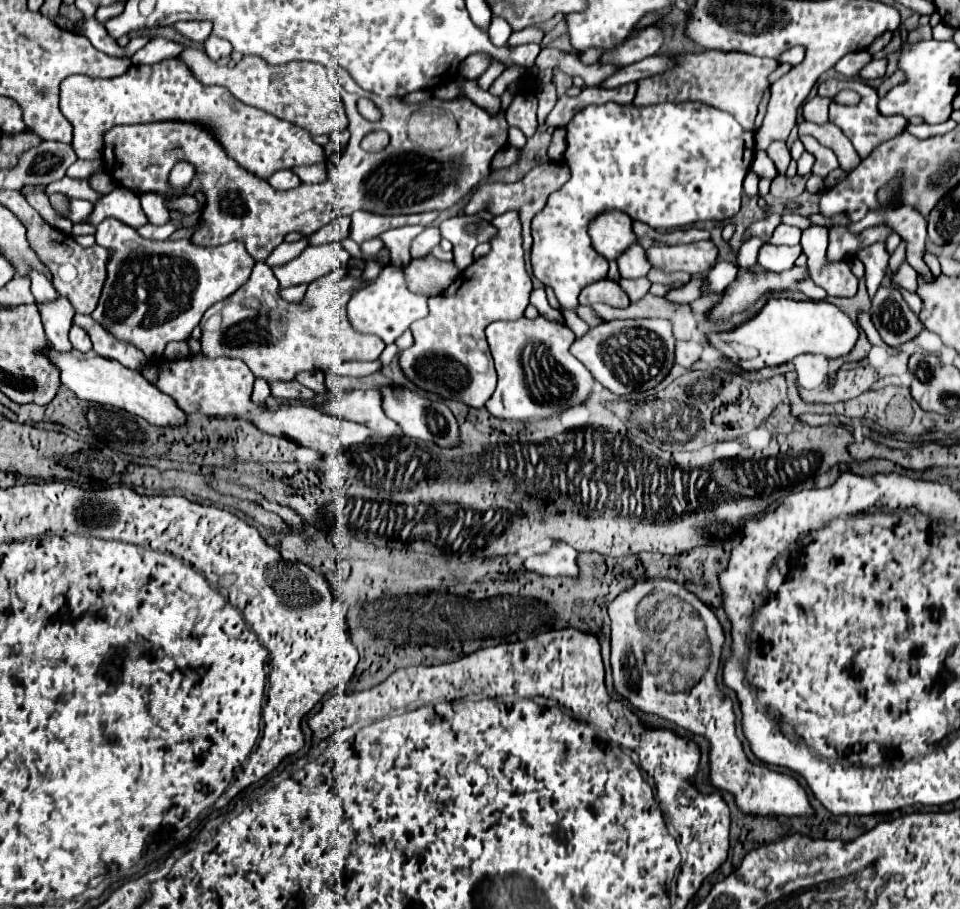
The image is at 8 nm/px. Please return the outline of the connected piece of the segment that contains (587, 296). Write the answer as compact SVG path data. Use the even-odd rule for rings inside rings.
M610 279L596 281L596 283L588 285L586 289L582 289L578 301L580 301L580 305L594 305L594 303L606 303L612 307L630 305L630 299L624 293L624 289L616 281L610 281Z

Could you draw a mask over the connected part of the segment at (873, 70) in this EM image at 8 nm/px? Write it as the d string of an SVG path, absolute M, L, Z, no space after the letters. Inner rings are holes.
M872 59L872 61L860 71L860 77L862 77L862 79L878 79L878 77L884 77L886 65L888 65L888 59Z

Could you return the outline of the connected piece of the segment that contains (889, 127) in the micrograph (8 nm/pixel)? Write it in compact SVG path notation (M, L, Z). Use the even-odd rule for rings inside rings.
M828 79L824 83L820 83L818 87L818 95L822 97L832 97L842 89L852 89L860 95L860 103L858 105L838 105L838 103L830 103L830 123L838 125L842 129L842 133L854 143L854 149L858 151L860 159L866 159L866 155L870 155L870 151L880 145L886 139L892 139L894 135L900 135L908 121L902 119L902 115L882 115L878 111L878 93L874 87L862 83L862 81L852 81L852 79Z

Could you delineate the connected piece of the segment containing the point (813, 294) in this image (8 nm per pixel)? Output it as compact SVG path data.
M802 279L796 283L796 289L802 291L808 299L826 299L826 291L822 287L818 287L812 279Z

